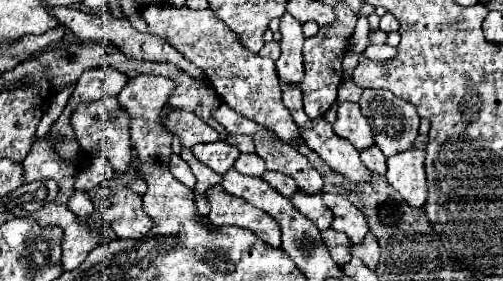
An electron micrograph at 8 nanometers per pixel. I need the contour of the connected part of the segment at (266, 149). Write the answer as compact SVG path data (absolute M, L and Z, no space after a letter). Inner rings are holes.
M271 131L257 133L257 137L253 137L253 143L255 143L255 153L265 161L265 167L269 171L279 171L289 175L291 179L295 179L297 187L305 193L321 193L323 177L311 167L305 155L297 153L291 145L283 143Z

